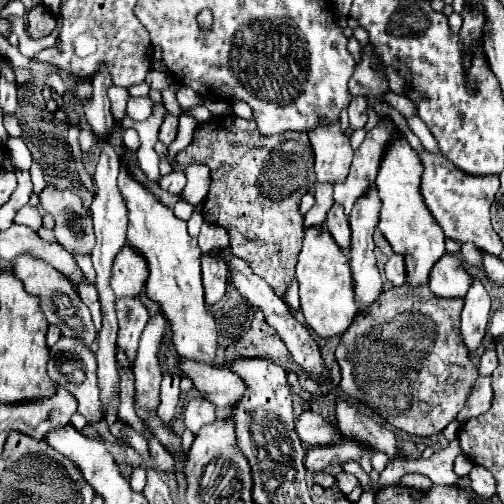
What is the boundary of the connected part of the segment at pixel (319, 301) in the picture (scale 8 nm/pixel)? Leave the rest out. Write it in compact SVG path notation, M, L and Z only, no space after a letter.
M323 226L307 228L303 238L303 248L299 252L297 262L297 282L301 296L301 310L305 314L305 322L313 332L325 340L333 336L341 336L355 314L359 312L355 296L353 296L353 276L349 268L347 254L337 246L329 230Z

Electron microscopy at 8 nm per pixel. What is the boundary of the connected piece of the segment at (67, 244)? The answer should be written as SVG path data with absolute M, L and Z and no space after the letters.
M45 186L39 198L39 208L55 218L53 234L57 242L69 252L91 254L95 246L93 218L81 196L69 188L59 190L55 186Z

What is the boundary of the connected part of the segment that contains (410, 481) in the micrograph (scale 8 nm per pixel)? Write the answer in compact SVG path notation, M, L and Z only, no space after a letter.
M407 473L398 483L401 487L421 488L421 490L427 490L429 486L433 486L431 478L423 474Z

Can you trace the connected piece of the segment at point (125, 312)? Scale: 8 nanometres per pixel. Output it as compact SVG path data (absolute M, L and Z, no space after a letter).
M133 296L133 298L119 298L115 302L115 312L119 320L117 346L123 348L131 356L131 360L135 360L141 332L149 320L149 310L139 296Z

